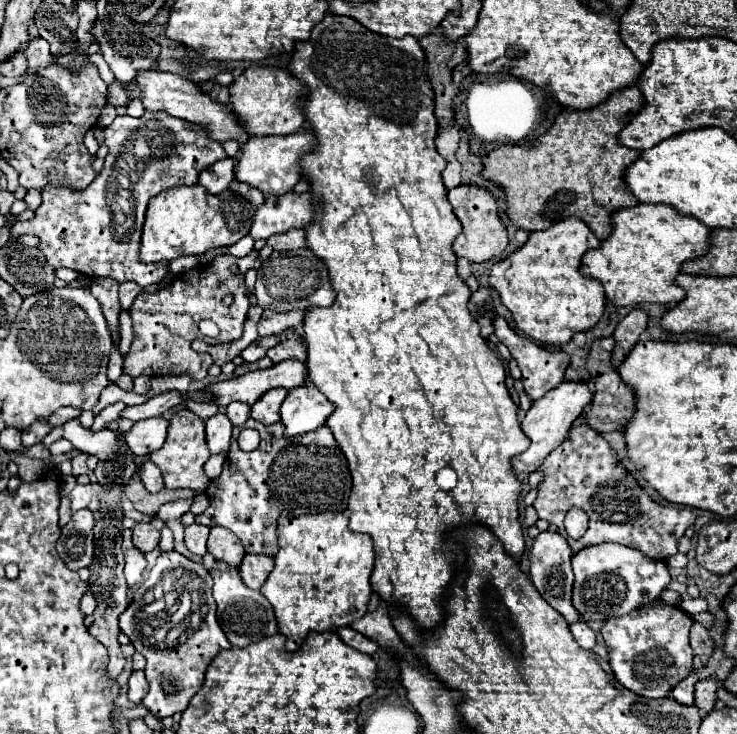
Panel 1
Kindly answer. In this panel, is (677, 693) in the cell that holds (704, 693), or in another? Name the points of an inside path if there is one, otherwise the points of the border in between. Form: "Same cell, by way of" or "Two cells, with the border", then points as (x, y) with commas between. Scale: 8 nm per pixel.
Two cells, with the border (694, 705), (695, 685), (697, 684), (697, 681), (699, 681)

